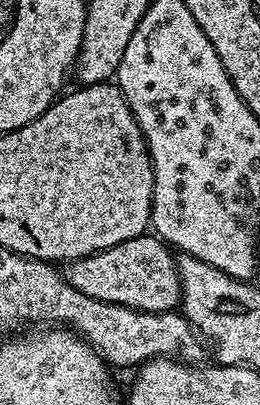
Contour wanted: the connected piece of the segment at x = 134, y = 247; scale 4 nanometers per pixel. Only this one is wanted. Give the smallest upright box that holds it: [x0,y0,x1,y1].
[62,233,183,311]

